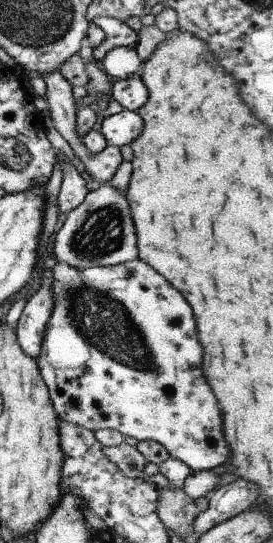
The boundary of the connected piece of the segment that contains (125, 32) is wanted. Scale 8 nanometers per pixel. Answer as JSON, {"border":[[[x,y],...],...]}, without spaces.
{"border":[[[98,16],[93,22],[105,33],[105,38],[99,46],[93,48],[92,57],[96,63],[111,49],[124,46],[135,47],[138,41],[138,34],[131,29],[125,21],[110,16]]]}

